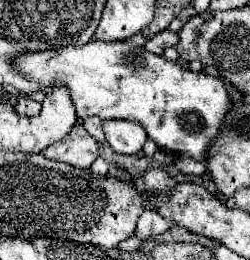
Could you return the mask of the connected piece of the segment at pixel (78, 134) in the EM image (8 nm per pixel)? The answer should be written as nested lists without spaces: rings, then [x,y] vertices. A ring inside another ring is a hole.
[[[74,125],[64,139],[46,147],[44,155],[48,159],[70,163],[80,169],[90,169],[98,157],[98,141],[88,135],[84,125]]]

